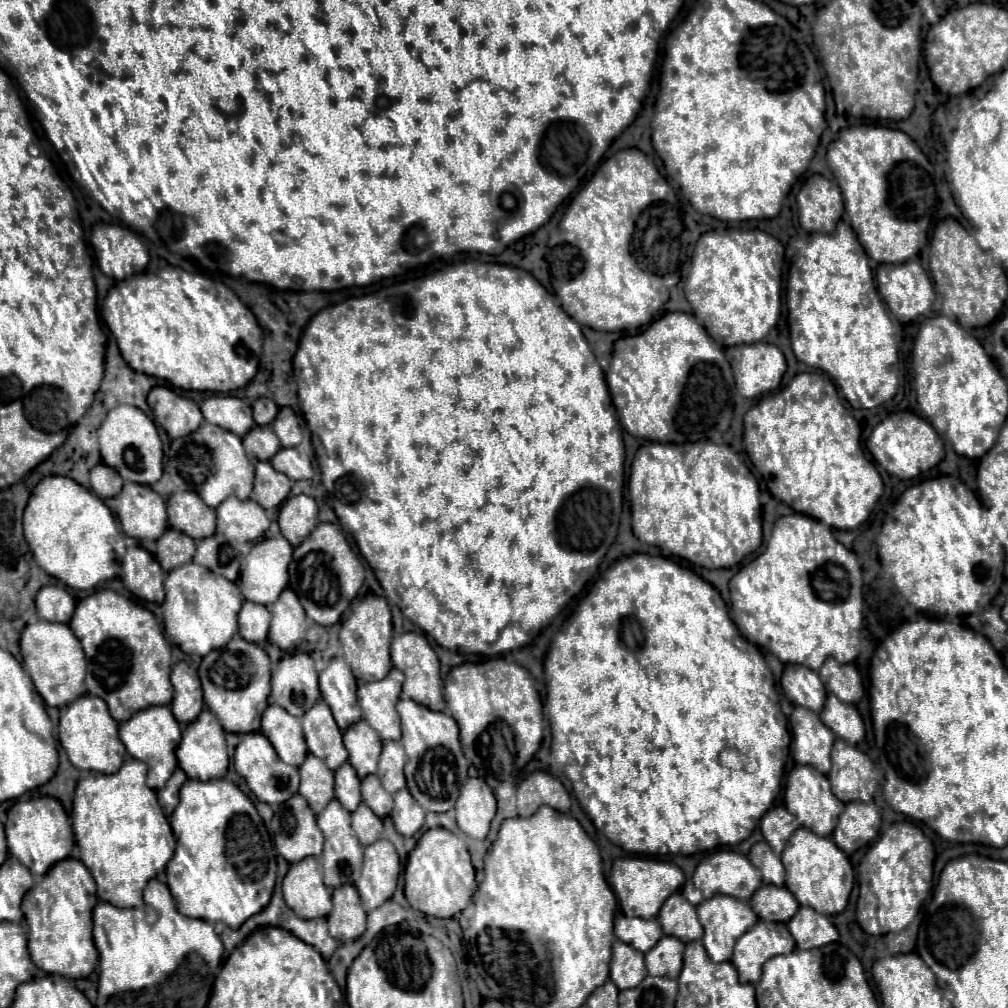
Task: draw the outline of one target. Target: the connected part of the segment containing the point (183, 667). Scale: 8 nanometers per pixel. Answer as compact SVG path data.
M178 662L172 670L172 686L176 690L172 712L178 722L188 724L192 722L204 708L204 698L202 698L202 686L200 686L200 676L198 670L188 666L186 662Z

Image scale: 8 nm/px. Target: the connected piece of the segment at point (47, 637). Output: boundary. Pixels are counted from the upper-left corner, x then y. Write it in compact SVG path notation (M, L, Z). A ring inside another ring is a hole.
M38 620L34 624L28 624L20 638L20 652L24 656L26 670L42 696L42 700L48 706L66 706L78 696L86 694L86 656L82 652L82 646L78 638L74 636L72 628L68 624L54 624L46 620Z

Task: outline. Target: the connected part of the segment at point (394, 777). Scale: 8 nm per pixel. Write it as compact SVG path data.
M386 742L382 748L380 764L378 764L378 778L382 780L382 786L396 794L406 786L404 778L404 766L406 766L406 752L400 742Z

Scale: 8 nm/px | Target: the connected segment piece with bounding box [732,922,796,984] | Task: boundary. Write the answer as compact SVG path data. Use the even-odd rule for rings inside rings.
M758 922L734 944L732 964L742 984L756 984L762 978L762 966L772 956L788 954L796 948L786 924Z

